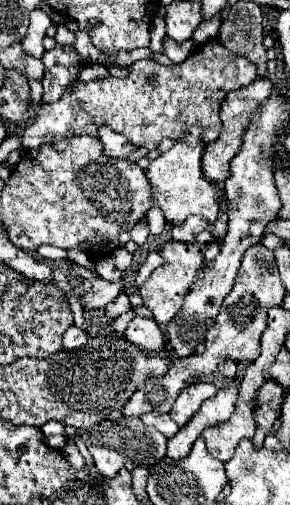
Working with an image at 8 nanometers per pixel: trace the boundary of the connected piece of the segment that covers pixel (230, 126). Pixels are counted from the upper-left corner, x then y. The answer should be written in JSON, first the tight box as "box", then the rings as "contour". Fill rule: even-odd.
{"box":[201,76,273,182],"contour":[[[257,76],[249,86],[227,92],[227,96],[225,96],[225,100],[221,104],[221,122],[223,122],[221,134],[219,134],[219,138],[215,142],[207,144],[203,160],[201,160],[205,178],[209,178],[213,182],[225,182],[229,178],[229,162],[239,152],[239,148],[243,144],[243,134],[249,128],[251,118],[257,112],[257,106],[263,106],[265,100],[269,100],[271,92],[273,92],[273,84],[271,84],[271,80],[267,76]]]}

